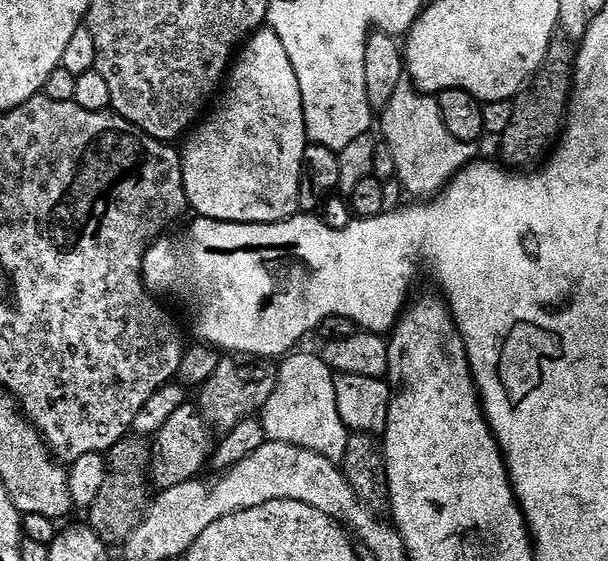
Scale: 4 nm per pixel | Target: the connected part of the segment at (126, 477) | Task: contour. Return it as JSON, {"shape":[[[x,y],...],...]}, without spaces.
{"shape":[[[126,437],[107,452],[107,473],[103,477],[103,489],[99,489],[99,497],[95,497],[95,501],[87,509],[88,526],[105,544],[124,544],[133,530],[141,524],[141,516],[151,502],[151,487],[146,479],[147,453],[146,450],[145,453],[141,450],[141,444],[140,438]]]}

